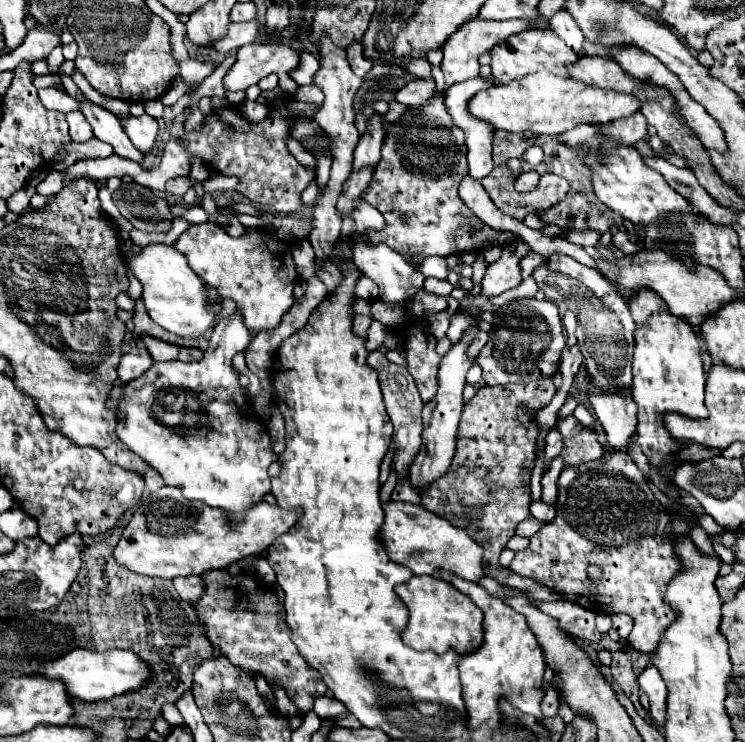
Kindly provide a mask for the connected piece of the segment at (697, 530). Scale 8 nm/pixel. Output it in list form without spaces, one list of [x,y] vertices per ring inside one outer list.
[[[694,524],[689,533],[695,545],[705,554],[714,553],[712,543],[705,530],[698,524]]]

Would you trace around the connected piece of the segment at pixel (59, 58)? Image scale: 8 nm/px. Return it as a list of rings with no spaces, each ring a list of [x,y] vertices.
[[[63,45],[55,47],[55,49],[49,53],[49,57],[47,57],[47,63],[49,63],[49,69],[51,69],[51,73],[57,73],[59,65],[65,61],[65,59],[63,59],[63,55],[61,55],[61,49],[63,49]]]

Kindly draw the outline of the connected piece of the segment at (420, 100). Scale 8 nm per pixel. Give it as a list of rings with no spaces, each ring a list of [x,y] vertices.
[[[413,79],[395,93],[395,101],[405,103],[407,107],[419,107],[429,101],[433,91],[435,91],[433,79]]]

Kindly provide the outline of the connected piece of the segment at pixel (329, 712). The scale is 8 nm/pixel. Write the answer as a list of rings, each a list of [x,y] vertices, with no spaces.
[[[321,695],[321,697],[315,699],[315,707],[313,707],[313,711],[315,711],[321,719],[327,719],[327,717],[335,719],[337,715],[345,713],[345,707],[343,707],[339,701],[329,699],[327,695]]]

